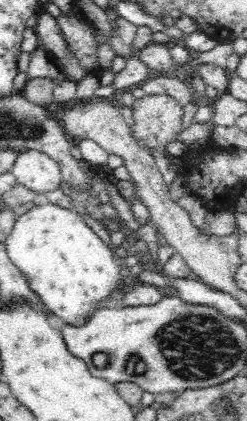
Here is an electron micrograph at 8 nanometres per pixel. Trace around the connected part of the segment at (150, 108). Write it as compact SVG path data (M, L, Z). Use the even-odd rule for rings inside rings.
M145 95L132 104L133 126L130 127L136 143L145 149L157 148L165 153L165 145L177 140L183 130L185 100L174 96Z

